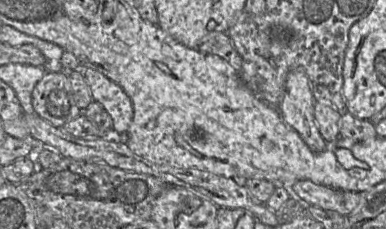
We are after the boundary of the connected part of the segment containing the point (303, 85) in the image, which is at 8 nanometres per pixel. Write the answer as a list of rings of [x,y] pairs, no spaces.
[[[303,70],[291,71],[285,80],[284,92],[276,107],[283,120],[300,135],[315,153],[323,152],[327,142],[321,136],[314,117],[314,104],[309,79]]]

